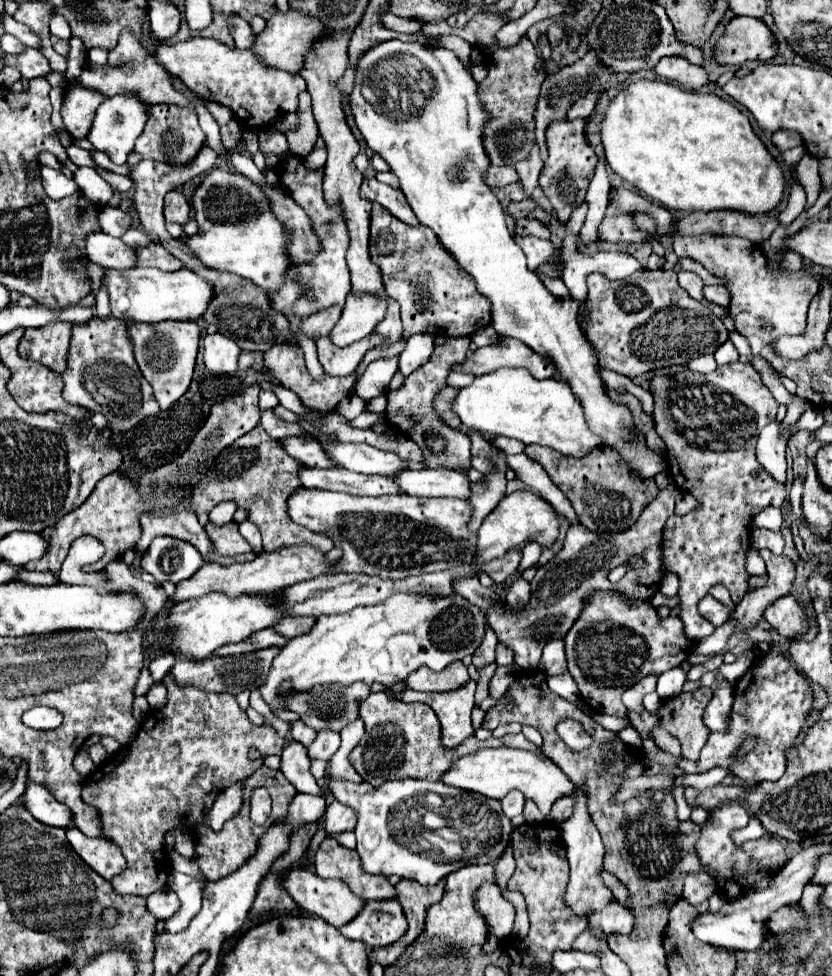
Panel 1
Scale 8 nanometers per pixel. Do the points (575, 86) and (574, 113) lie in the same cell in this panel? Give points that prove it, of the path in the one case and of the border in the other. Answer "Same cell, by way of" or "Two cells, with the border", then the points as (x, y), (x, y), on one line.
Two cells, with the border (567, 120), (570, 107), (582, 95), (591, 90), (606, 89)

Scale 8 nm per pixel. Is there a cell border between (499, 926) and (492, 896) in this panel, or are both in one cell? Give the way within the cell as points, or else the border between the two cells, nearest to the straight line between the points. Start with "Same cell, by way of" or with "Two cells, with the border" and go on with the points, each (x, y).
Same cell, by way of (500, 911)

